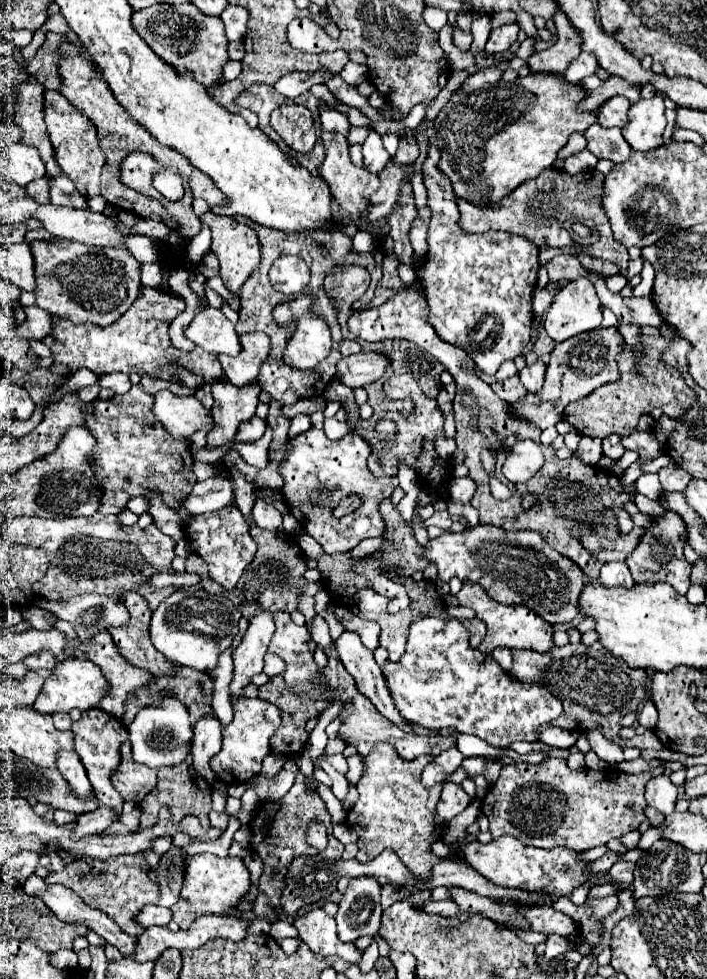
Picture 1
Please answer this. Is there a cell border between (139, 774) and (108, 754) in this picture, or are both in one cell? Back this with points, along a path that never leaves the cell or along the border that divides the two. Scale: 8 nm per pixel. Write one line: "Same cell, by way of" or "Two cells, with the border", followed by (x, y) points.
Two cells, with the border (124, 801), (119, 791), (115, 789), (111, 777), (116, 768), (119, 768), (121, 764), (121, 745), (129, 740)

